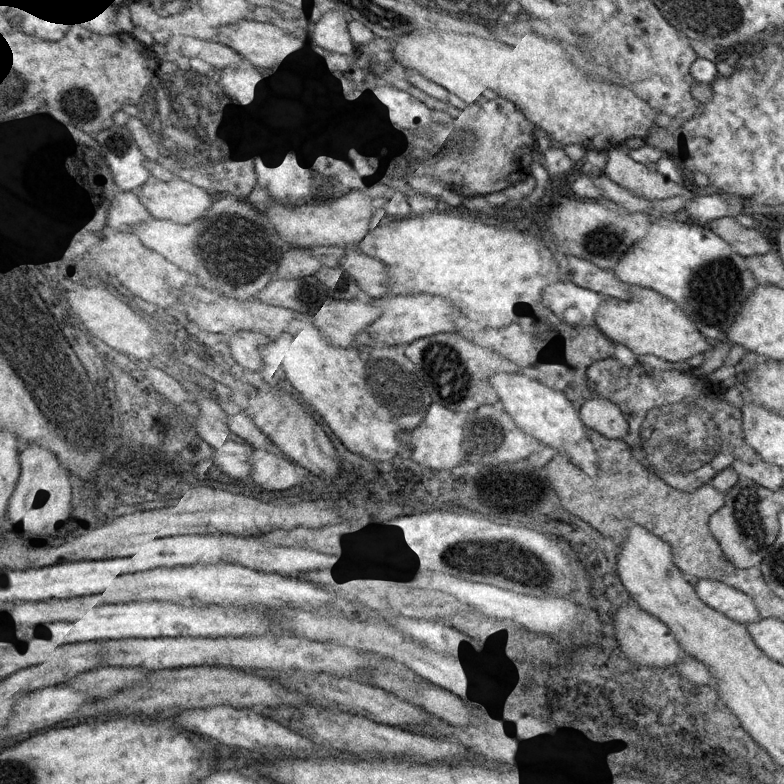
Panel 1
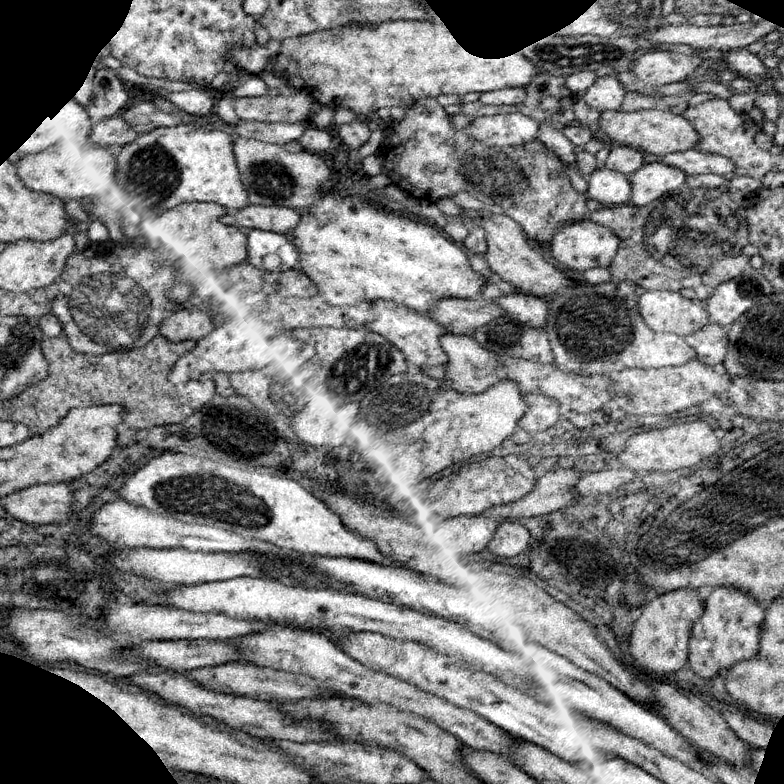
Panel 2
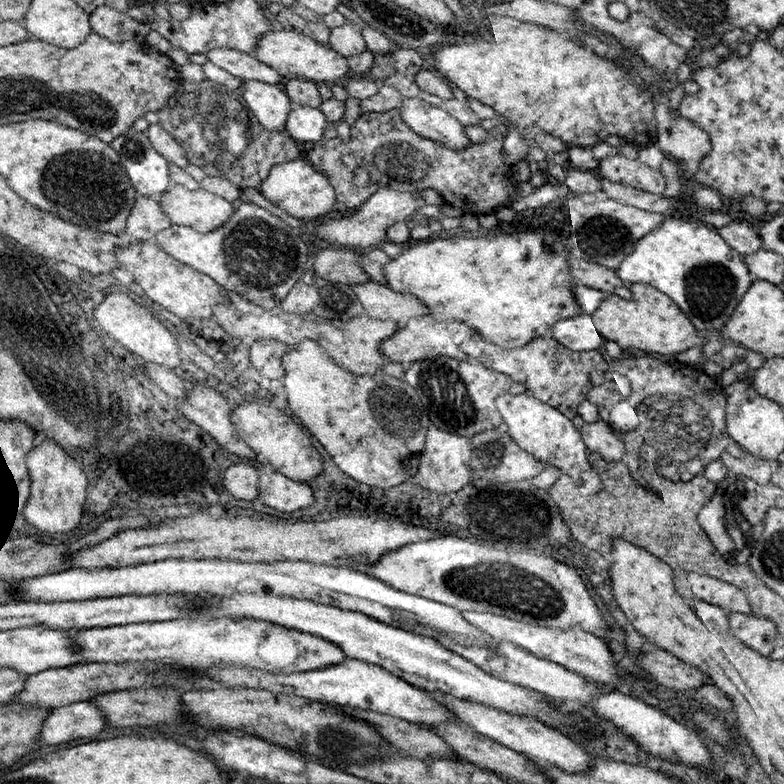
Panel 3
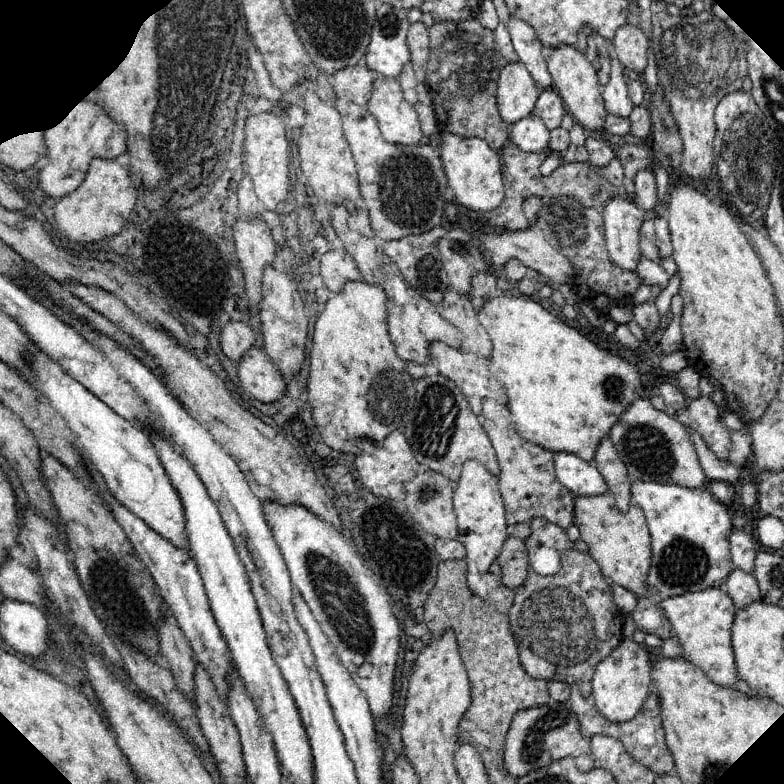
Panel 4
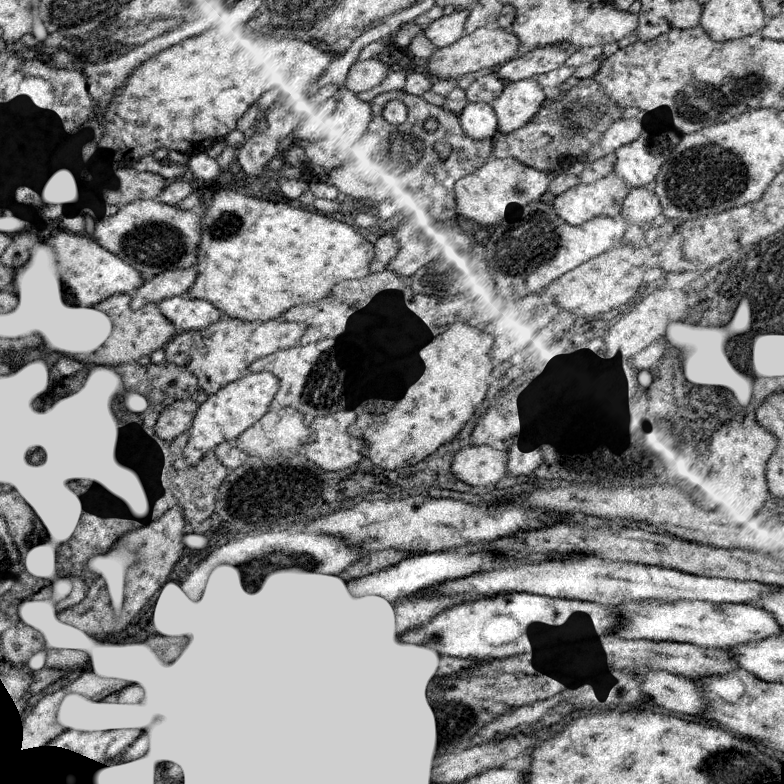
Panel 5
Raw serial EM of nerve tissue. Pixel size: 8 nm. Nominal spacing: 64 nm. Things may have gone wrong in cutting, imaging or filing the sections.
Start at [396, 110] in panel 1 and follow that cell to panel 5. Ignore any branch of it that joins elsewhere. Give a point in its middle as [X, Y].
[349, 120]

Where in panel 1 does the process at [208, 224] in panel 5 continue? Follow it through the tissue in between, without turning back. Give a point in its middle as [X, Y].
[495, 276]

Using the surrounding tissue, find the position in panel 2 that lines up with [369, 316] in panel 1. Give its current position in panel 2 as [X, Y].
[455, 353]

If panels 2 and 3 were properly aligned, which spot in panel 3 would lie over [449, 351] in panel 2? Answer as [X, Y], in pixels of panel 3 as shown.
[372, 340]

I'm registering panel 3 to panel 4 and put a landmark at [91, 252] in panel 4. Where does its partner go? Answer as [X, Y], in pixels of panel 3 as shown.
[86, 521]

